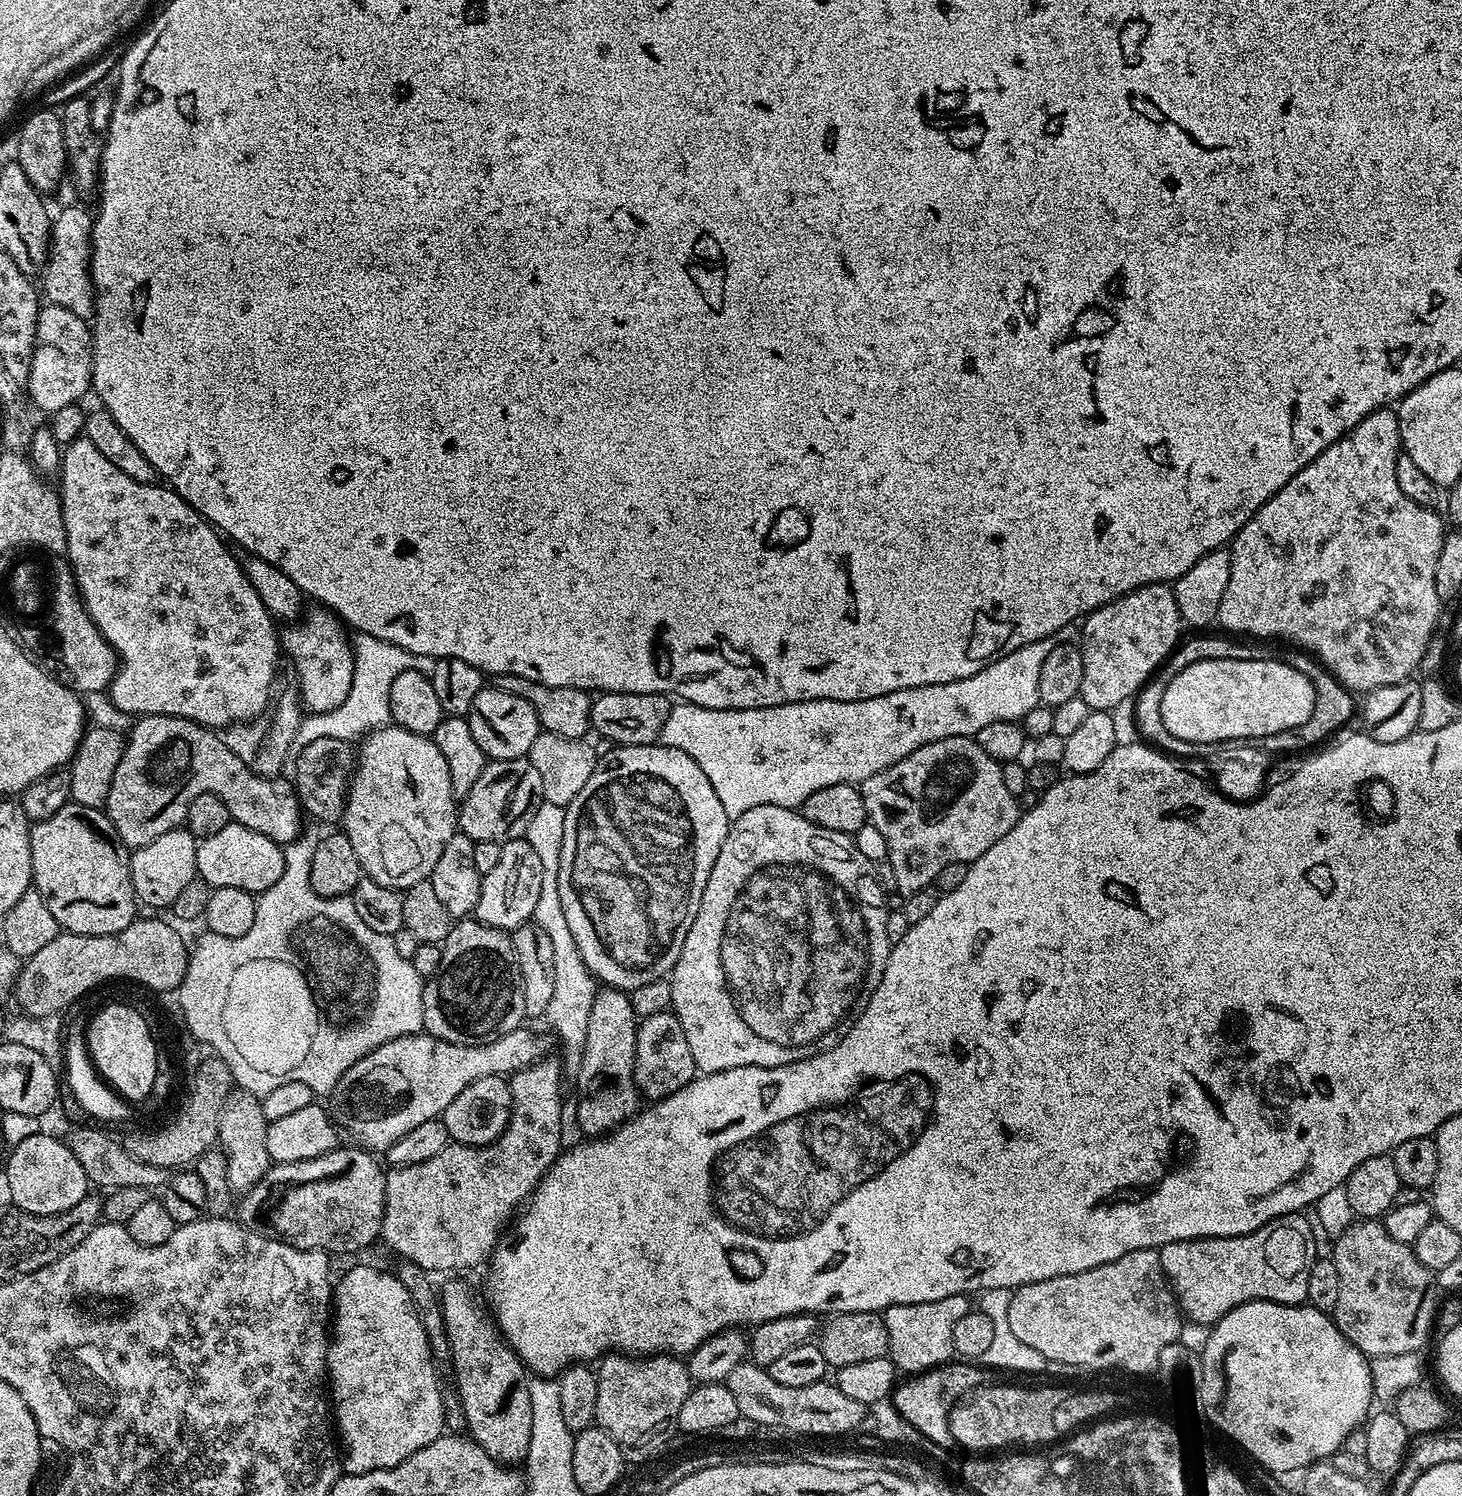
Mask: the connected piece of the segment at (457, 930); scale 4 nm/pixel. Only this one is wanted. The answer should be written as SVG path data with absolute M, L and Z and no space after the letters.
M464 918L453 923L442 945L442 962L434 983L436 997L424 1001L424 1028L427 1035L451 1044L471 1044L495 1040L525 1023L522 974L518 970L512 937L503 928L492 928L475 918Z

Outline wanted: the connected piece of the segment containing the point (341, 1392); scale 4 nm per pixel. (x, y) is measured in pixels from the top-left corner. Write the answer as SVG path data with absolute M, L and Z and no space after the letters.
M360 1264L352 1268L334 1284L334 1319L330 1324L330 1343L328 1346L328 1375L330 1377L330 1404L334 1409L334 1424L338 1429L338 1436L344 1439L342 1444L342 1468L349 1476L361 1476L374 1470L393 1468L418 1450L430 1446L439 1436L446 1432L446 1401L444 1392L440 1389L440 1376L436 1373L437 1361L433 1359L431 1348L428 1345L426 1330L423 1329L419 1314L412 1304L412 1296L406 1286L391 1271L383 1272L380 1268L371 1268L368 1264Z

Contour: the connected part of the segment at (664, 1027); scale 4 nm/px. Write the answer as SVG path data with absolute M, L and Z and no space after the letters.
M665 1010L652 1013L643 1017L636 1026L636 1065L632 1071L632 1077L636 1079L636 1087L648 1098L663 1098L672 1096L682 1086L686 1086L691 1080L696 1079L698 1069L694 1062L694 1054L690 1054L690 1045L686 1042L686 1034L678 1022L675 1011Z

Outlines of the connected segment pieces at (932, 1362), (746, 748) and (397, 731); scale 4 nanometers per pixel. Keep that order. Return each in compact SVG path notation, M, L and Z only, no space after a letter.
M968 1296L938 1298L938 1302L918 1302L917 1304L892 1304L883 1309L888 1335L888 1356L904 1374L917 1374L937 1365L949 1363L954 1353L954 1326L970 1310Z
M1051 639L1039 640L1033 644L1022 646L1005 656L997 656L992 663L982 670L978 670L978 674L970 674L970 678L962 678L958 682L950 682L949 684L931 684L930 686L907 688L906 690L892 692L888 696L866 698L865 700L803 700L802 702L770 706L769 708L727 708L726 710L680 702L673 707L670 718L666 718L666 726L662 730L659 743L682 750L690 758L694 758L694 762L698 762L698 766L702 766L702 770L710 778L710 786L714 786L714 794L718 794L718 802L722 802L722 806L730 818L740 816L746 810L754 810L754 806L766 806L767 804L796 810L804 805L806 798L810 798L810 794L814 794L814 790L822 790L822 786L834 786L835 784L859 785L866 778L894 766L894 762L902 762L902 758L914 754L914 750L918 750L930 742L938 742L942 738L954 738L955 736L975 737L976 732L984 729L985 726L990 726L990 722L1023 721L1025 714L1040 704L1038 674L1042 674L1042 662L1046 662L1046 656L1050 654L1052 646L1053 641Z
M385 726L375 729L363 737L364 745L360 748L360 765L355 765L354 771L350 776L350 783L346 793L344 802L344 815L342 817L342 831L345 836L350 838L350 844L354 846L354 854L358 854L358 862L362 869L363 875L367 879L378 882L387 888L403 890L414 886L418 882L429 879L434 870L434 862L438 862L442 850L446 850L446 842L450 842L450 838L457 835L458 832L458 797L452 791L452 783L450 782L450 770L446 766L446 758L442 758L442 750L438 750L438 746L427 736L419 736L405 728L397 728L395 726Z

